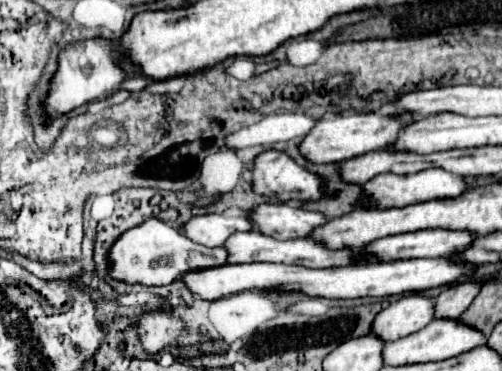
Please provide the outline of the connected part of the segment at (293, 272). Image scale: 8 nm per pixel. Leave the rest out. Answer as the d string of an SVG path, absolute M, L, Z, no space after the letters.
M416 258L416 260L396 260L396 262L370 262L370 264L352 264L344 268L330 268L330 270L310 270L304 266L290 266L290 264L226 264L218 268L188 272L182 276L188 290L202 300L218 300L236 292L244 290L284 290L284 292L304 292L308 296L320 298L364 298L364 296L394 296L406 292L422 292L428 288L444 286L458 280L462 274L470 274L472 264L458 264L448 258Z

